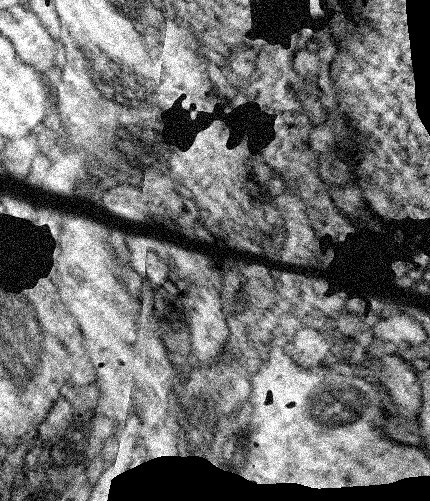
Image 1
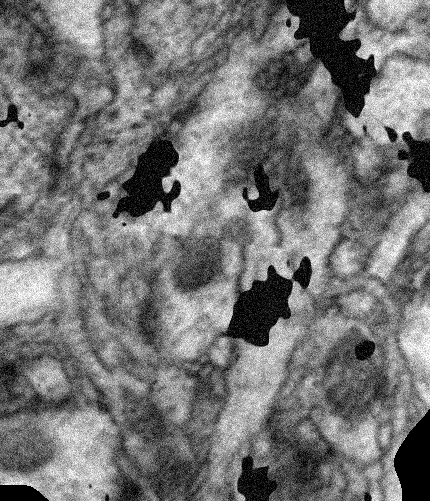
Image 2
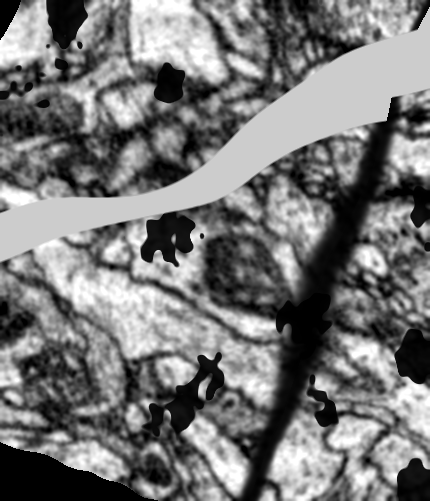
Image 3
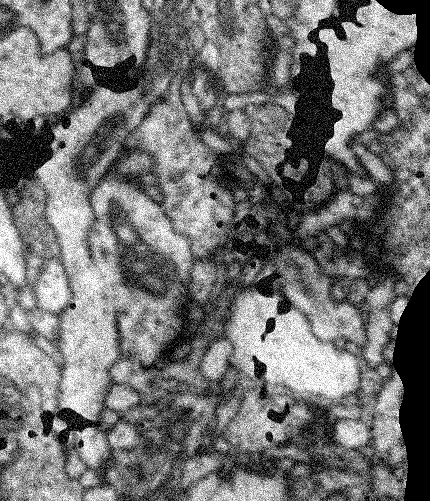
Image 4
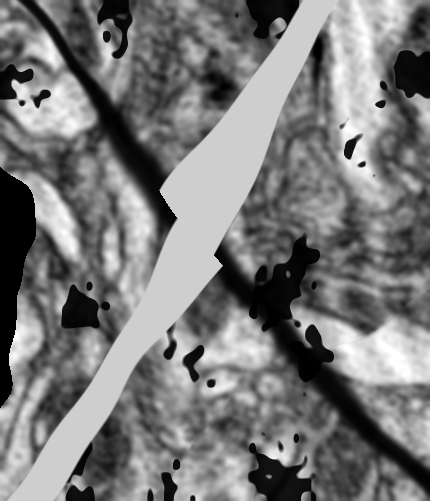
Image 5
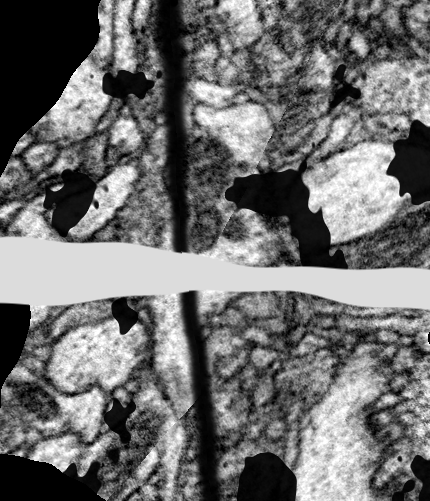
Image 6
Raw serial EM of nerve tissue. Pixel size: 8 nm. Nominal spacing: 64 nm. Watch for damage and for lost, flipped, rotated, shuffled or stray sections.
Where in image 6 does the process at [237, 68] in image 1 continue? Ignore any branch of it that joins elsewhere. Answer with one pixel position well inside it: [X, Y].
[264, 390]

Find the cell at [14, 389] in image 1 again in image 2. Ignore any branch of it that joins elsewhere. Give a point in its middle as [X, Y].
[343, 352]

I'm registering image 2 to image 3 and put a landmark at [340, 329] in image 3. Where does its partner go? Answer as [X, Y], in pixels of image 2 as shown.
[268, 59]

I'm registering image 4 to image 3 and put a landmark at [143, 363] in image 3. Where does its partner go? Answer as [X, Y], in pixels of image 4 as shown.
[48, 328]

